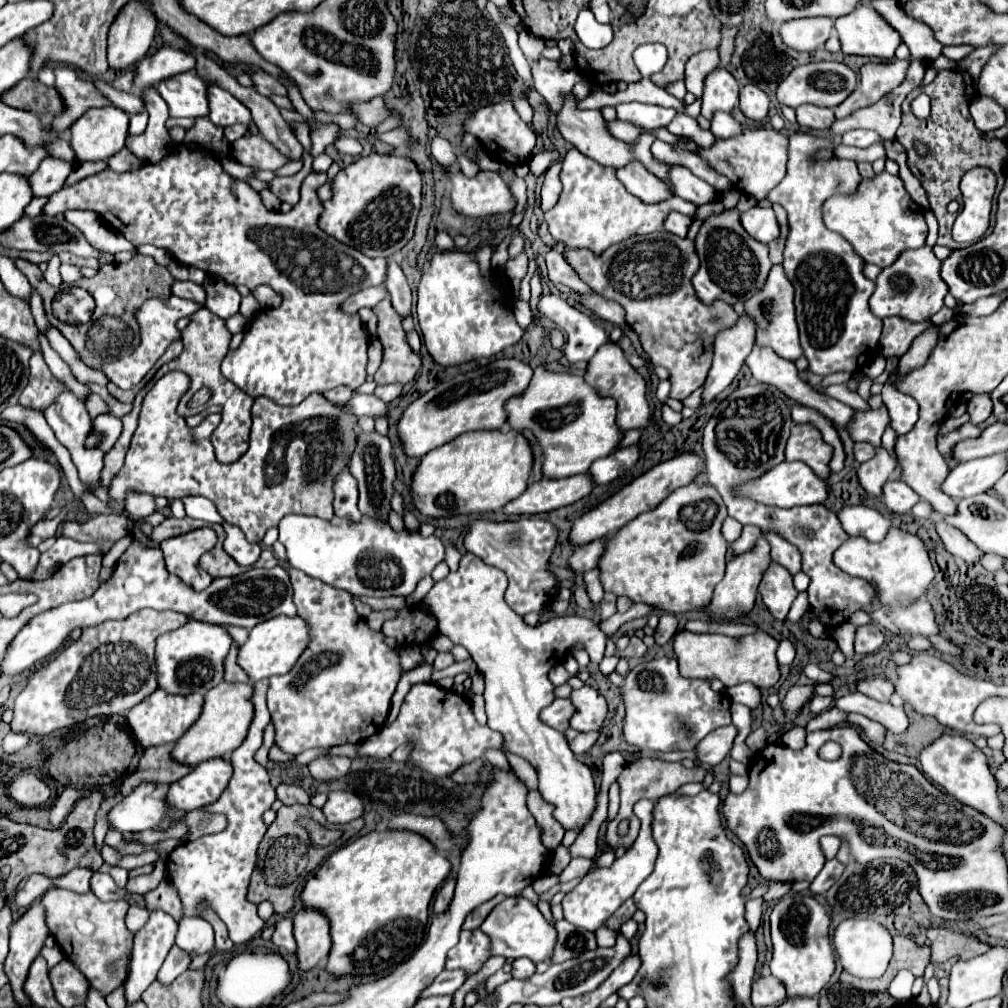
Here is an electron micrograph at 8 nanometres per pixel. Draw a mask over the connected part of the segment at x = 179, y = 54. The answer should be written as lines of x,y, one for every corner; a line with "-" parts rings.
164,46
156,54
146,56
138,62
134,86
138,88
138,92
144,92
144,88
158,86
160,80
194,69
195,64
196,59
191,54
178,48

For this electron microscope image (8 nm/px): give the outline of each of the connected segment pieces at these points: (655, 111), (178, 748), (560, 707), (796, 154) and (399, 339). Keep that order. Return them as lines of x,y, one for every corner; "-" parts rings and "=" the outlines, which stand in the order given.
622,102
616,104
616,116
622,122
634,124
638,130
652,130
660,126
668,126
678,112
674,108
662,108
642,102
=
220,682
216,688
210,688
210,692
204,696
204,708
196,724
176,742
172,750
172,758
176,762
188,764
190,768
196,768
200,762
208,758
224,758
230,752
234,752
246,738
252,716
254,716
254,706
252,706
252,684
228,684
=
556,698
552,706
548,706
548,708
542,710
540,718
542,718
548,726
564,732
564,730
570,726
570,718
572,718
574,710
576,710
576,708
572,706
572,702
570,702
568,698
=
802,132
792,134
790,150
788,150
788,156
790,156
788,172
786,172
784,180
766,196
766,200
770,200
772,204
774,202
780,204
788,212
790,232
786,238
782,266
784,266
788,280
792,282
792,286
796,290
794,304
796,304
796,320
798,320
798,328
800,328
800,344
804,348
804,356
810,362
810,372
826,376
826,374
840,372
840,370
856,372
858,366
864,366
868,360
872,360
878,354
878,338
882,332
882,320
876,318
868,308
868,300
874,292
874,282
862,274
864,260
852,250
852,246
846,240
842,240
840,234
828,230
822,220
822,204
834,194
856,192
862,176
858,174
858,168
852,160
840,160
840,158
832,156
828,160
814,162
812,156
820,148
832,148
832,142
826,138
812,136
812,134
802,134
=
384,298
372,312
378,318
378,340
384,346
384,358
374,374
376,384
408,384
416,378
420,370
420,356
414,354
406,342
406,332
402,320
390,304
390,298

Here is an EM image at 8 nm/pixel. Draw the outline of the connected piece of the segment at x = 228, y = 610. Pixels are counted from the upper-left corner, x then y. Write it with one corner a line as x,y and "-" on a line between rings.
134,540
130,544
130,548
120,556
118,566
114,568
114,576
110,582
102,584
94,596
90,596
88,600
82,602
74,602
74,604
64,604
62,608
54,608
48,612
42,612
40,616
34,616
12,640
12,644
8,646
4,658
2,658
2,676
16,676
22,674
24,670
28,670
30,666
34,666
36,662
44,660
46,656
50,656
52,652
56,652
62,642
66,640
66,636
74,630
74,628
88,628
94,624
100,624
104,620
122,620
132,612
138,612
142,608
154,608
154,610
176,610
182,614
192,614
194,620
202,620
202,622
212,622
212,624
236,624
242,628
254,628
256,624
274,618
274,616
296,616
296,606
292,602
292,586
290,586
290,578
286,568
282,566
274,566
270,570
260,570
260,568
252,568
240,576
234,578
216,578
204,592
194,592
190,586
186,586
178,576
168,574
166,566
164,566
164,556
162,550
158,546
146,546
138,540

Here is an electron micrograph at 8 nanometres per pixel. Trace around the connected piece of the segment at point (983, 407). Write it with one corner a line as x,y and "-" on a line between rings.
974,394
968,400
968,414
970,414
972,424
982,424
992,414
990,394

